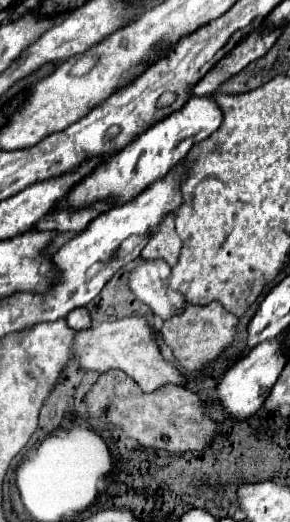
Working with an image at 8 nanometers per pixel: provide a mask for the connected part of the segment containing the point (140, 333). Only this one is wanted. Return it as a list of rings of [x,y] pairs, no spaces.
[[[123,318],[115,322],[103,322],[99,326],[75,332],[73,358],[79,362],[83,370],[93,372],[107,372],[111,368],[125,370],[125,374],[131,376],[141,386],[143,392],[153,392],[163,384],[183,384],[179,370],[161,356],[159,346],[145,318]]]

